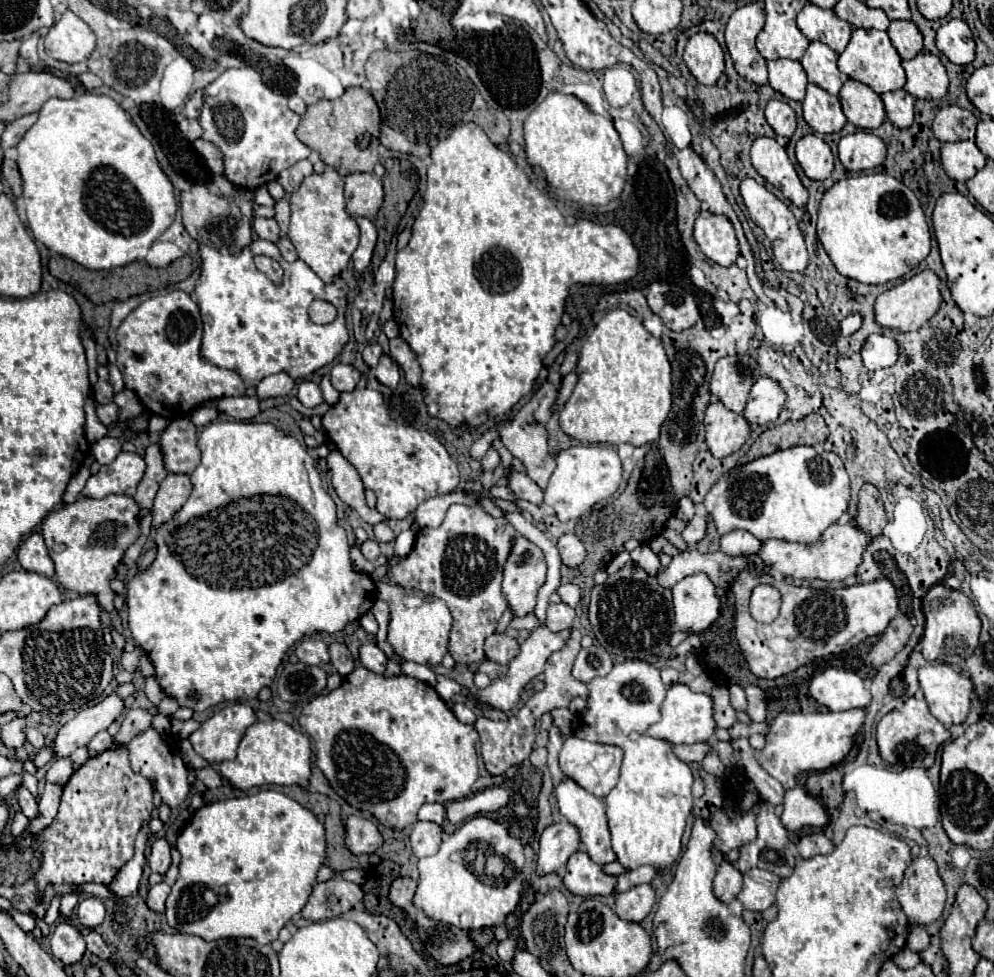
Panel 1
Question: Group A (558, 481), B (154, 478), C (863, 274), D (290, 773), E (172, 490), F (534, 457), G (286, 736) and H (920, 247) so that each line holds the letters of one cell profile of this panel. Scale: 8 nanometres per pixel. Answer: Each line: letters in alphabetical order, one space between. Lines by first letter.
A
B
C H
D G
E
F

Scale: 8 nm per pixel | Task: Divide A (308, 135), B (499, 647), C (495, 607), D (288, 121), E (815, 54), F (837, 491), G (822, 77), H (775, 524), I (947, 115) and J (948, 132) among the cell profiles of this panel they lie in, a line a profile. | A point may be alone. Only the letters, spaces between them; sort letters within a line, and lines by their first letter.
A
B
C
D
E G
F H
I J

